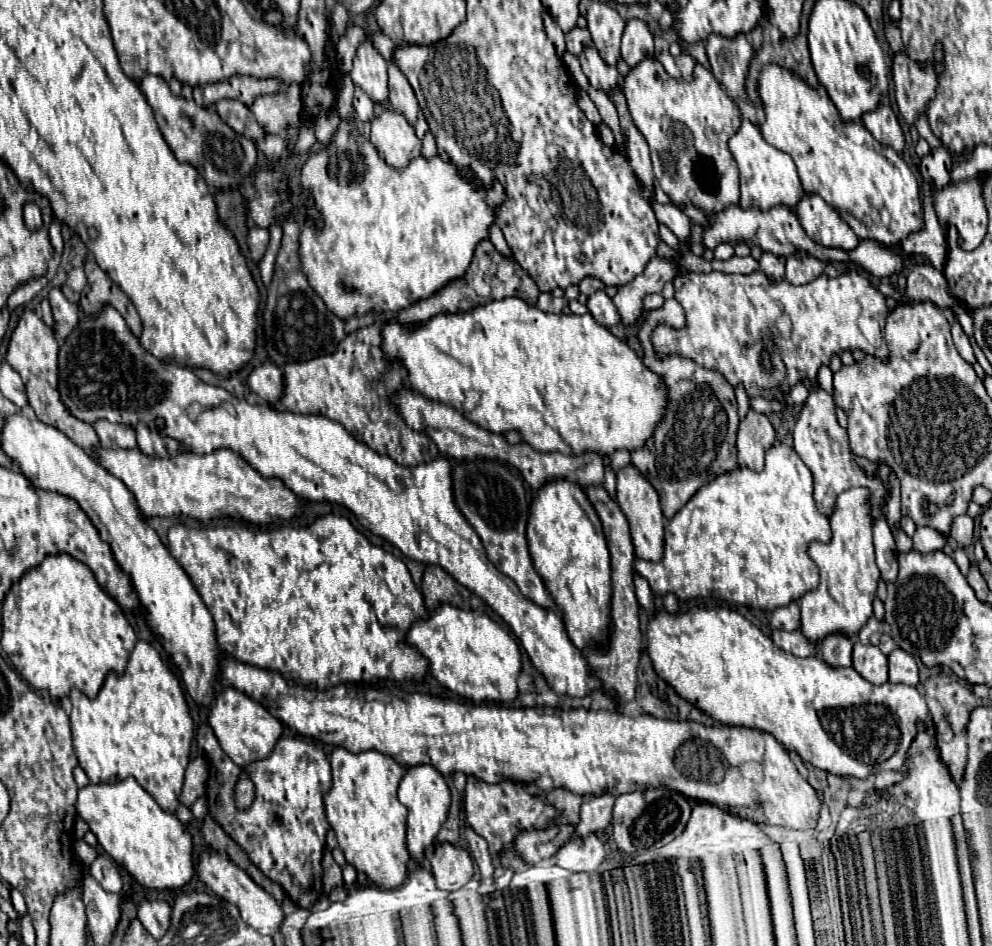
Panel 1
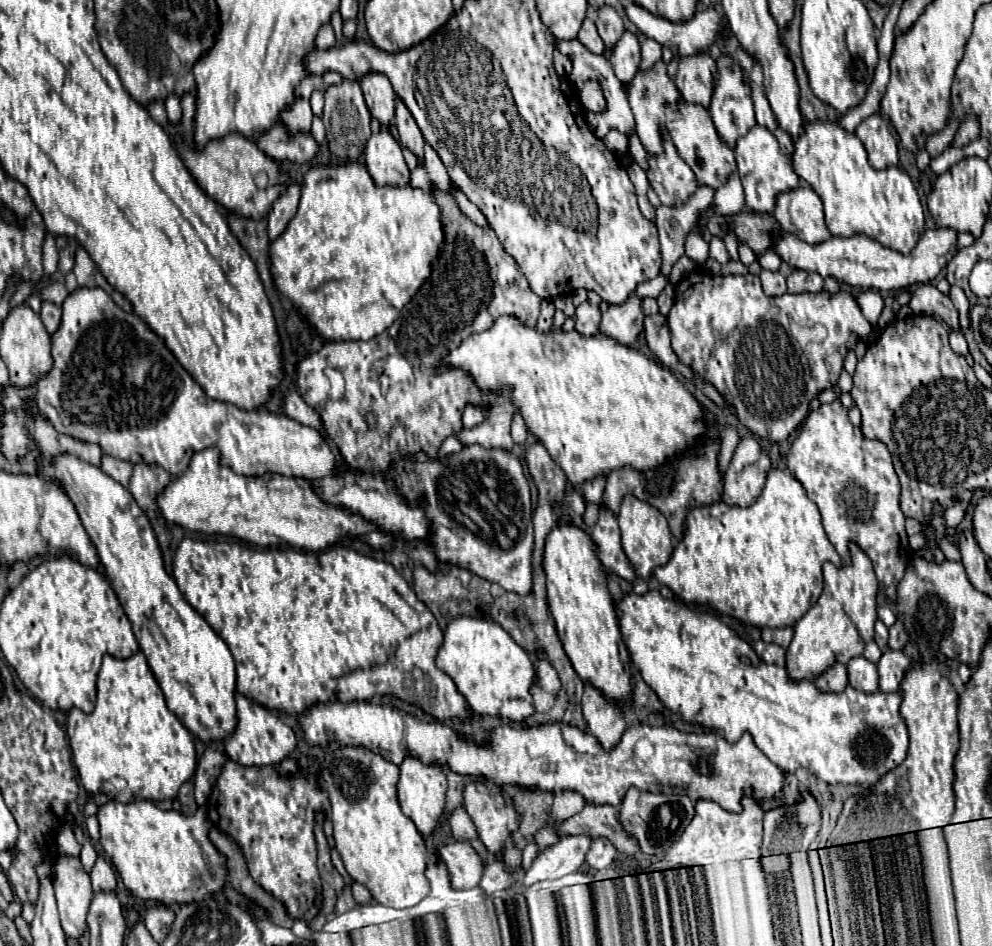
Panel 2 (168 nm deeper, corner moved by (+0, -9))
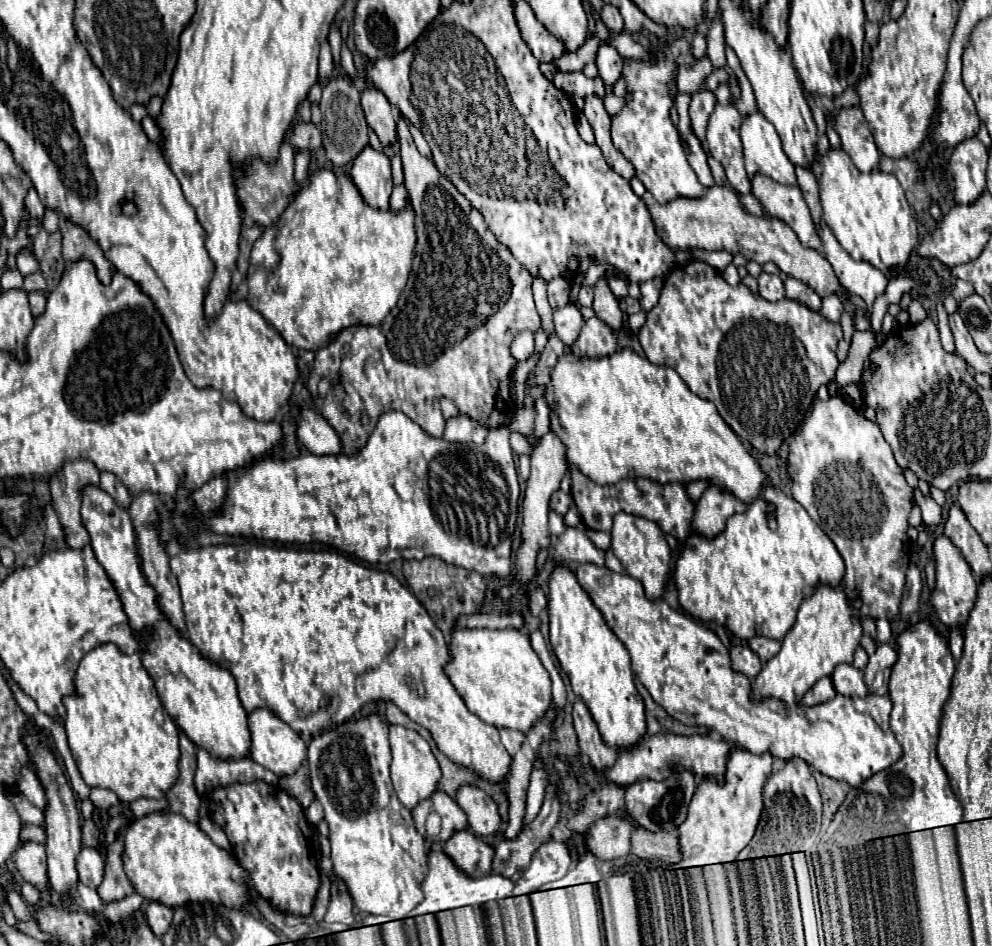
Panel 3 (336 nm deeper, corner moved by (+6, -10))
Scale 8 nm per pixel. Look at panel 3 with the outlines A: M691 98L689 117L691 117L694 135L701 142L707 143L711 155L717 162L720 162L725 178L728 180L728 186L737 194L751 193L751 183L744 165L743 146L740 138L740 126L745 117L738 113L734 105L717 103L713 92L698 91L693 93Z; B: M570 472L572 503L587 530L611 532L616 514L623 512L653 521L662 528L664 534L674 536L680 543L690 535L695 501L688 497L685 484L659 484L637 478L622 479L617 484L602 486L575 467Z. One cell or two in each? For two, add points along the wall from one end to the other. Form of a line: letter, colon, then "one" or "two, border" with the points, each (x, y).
A: two, border (717, 103), (706, 125), (705, 141)
B: one

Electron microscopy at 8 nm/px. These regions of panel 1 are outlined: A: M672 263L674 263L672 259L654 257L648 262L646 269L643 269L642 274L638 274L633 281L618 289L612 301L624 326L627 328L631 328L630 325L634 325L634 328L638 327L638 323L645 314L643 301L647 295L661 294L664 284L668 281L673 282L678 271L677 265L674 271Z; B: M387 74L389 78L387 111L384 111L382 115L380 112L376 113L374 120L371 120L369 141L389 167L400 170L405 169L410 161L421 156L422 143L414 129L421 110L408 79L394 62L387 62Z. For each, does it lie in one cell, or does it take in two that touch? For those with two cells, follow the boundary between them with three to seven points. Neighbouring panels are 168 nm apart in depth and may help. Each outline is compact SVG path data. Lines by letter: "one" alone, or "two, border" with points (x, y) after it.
A: one
B: two, border (388, 107), (390, 106), (397, 110), (413, 126)

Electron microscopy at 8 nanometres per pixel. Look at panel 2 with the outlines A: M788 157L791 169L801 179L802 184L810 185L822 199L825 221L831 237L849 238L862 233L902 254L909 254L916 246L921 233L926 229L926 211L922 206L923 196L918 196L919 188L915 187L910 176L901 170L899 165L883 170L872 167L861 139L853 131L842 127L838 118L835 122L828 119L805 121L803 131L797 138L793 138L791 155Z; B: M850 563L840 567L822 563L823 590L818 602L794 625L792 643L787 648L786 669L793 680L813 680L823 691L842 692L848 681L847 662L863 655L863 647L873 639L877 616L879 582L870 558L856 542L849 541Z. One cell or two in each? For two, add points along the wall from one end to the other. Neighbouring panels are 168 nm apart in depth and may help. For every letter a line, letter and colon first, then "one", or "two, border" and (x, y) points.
A: one
B: two, border (844, 664), (841, 661), (835, 661), (813, 680)

